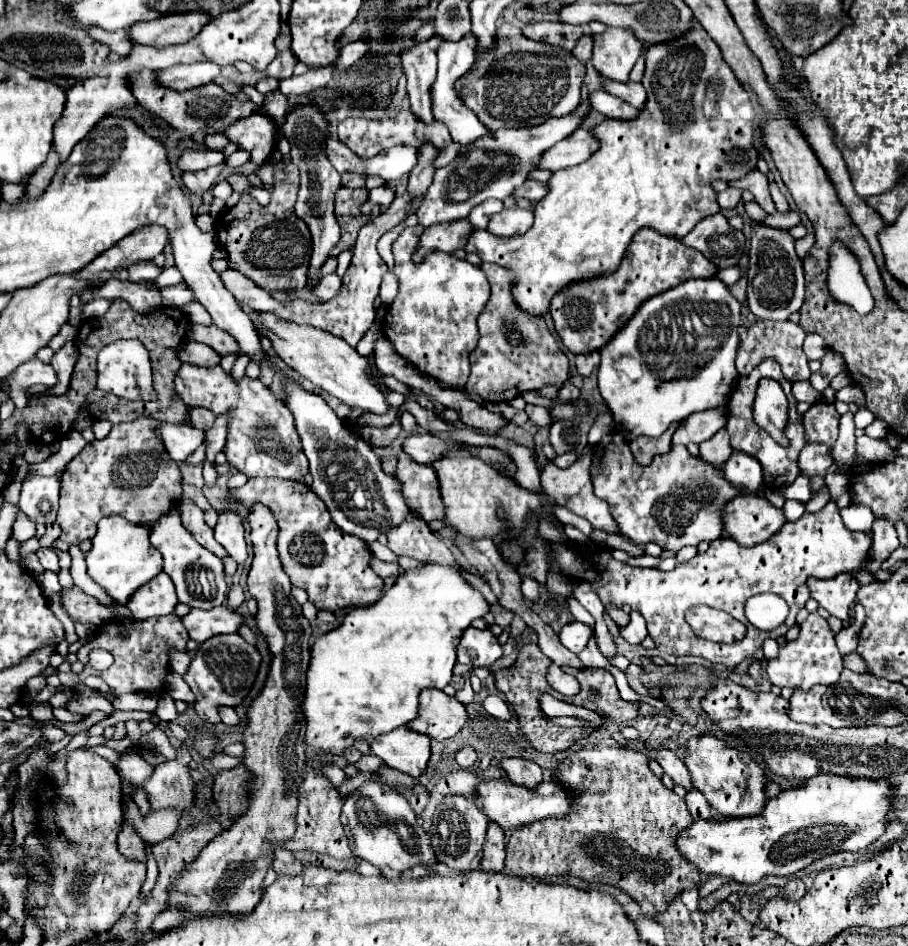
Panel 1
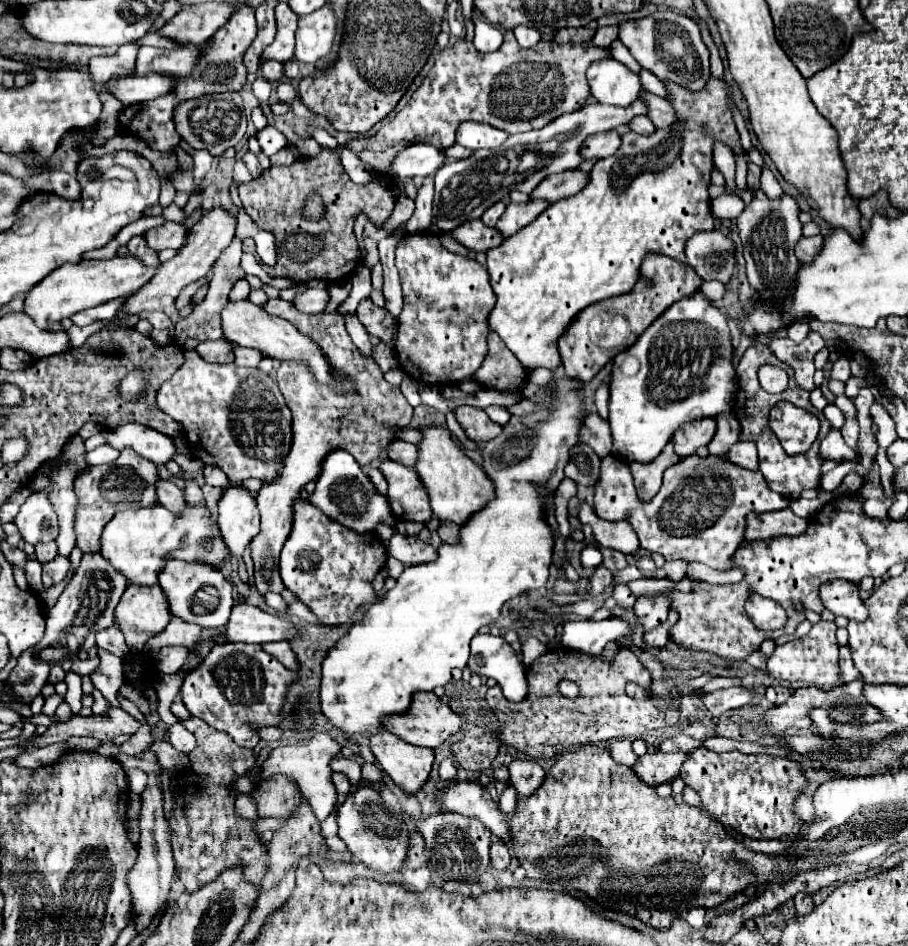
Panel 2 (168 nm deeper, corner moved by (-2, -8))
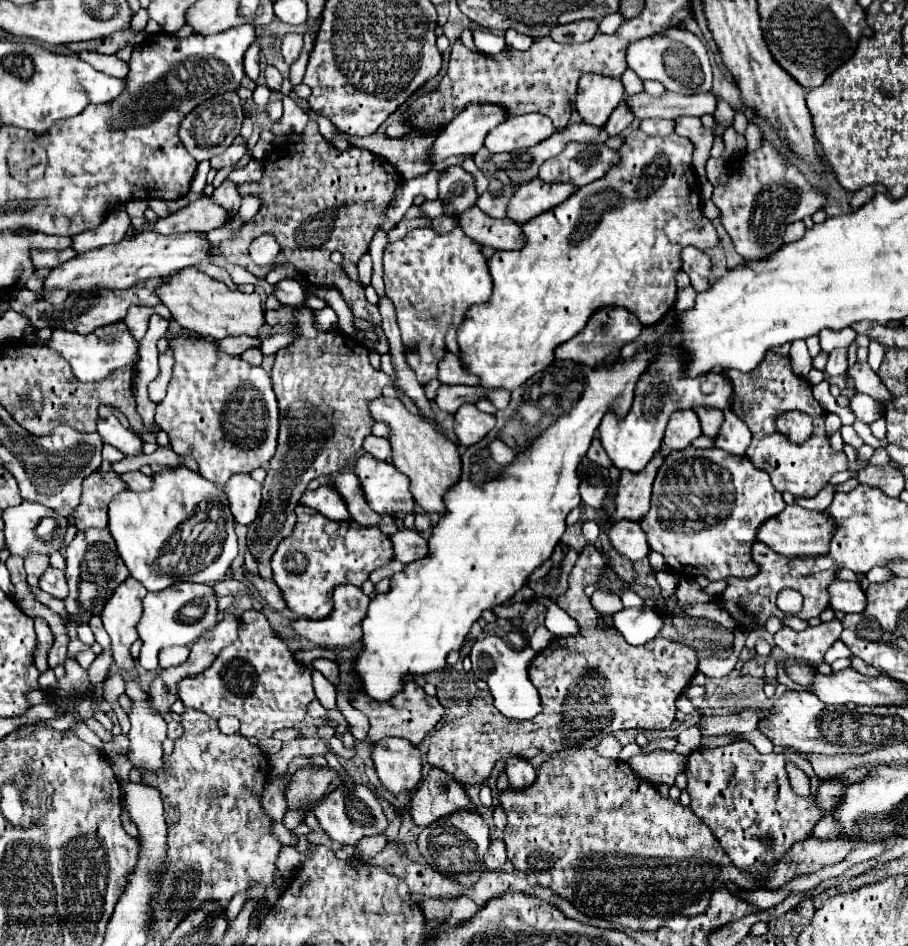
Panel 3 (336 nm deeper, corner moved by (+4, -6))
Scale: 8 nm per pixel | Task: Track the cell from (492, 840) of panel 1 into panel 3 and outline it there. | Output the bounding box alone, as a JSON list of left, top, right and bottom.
[484,838,506,870]

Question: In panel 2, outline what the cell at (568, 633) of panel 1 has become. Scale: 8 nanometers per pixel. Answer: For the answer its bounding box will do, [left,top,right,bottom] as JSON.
[562,618,632,654]

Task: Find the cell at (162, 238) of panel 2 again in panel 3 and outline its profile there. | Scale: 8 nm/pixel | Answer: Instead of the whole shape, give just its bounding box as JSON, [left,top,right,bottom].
[154,196,230,234]

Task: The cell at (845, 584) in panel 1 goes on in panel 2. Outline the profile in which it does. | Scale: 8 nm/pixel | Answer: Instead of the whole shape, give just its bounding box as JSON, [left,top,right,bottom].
[820,580,868,622]

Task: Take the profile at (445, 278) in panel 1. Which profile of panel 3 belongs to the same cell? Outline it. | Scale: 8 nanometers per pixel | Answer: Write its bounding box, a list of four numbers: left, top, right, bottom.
[384,226,492,384]

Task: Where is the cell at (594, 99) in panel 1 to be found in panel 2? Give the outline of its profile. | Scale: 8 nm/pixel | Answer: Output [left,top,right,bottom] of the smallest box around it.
[630,116,656,134]

